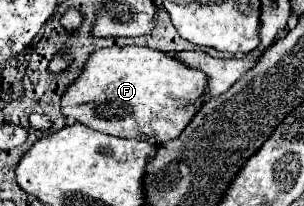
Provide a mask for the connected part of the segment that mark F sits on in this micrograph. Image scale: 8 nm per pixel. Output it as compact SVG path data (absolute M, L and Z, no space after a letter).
M112 46L98 48L90 52L80 76L66 88L62 94L62 114L72 118L92 130L100 130L110 136L120 136L128 140L152 140L152 144L164 144L180 136L180 132L188 126L194 114L200 108L200 96L206 90L206 76L202 72L180 64L164 52L146 48L146 46Z

